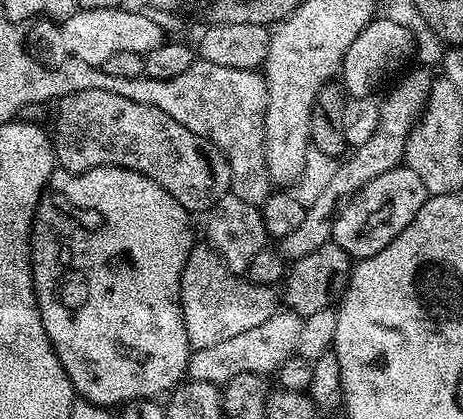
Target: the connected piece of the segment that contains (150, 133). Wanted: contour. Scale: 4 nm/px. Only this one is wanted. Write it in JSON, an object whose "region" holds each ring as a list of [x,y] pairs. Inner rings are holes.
{"region":[[[92,88],[81,89],[79,92],[68,93],[66,96],[57,100],[56,107],[58,107],[58,116],[54,119],[54,131],[52,130],[52,146],[54,149],[54,158],[57,166],[64,171],[87,171],[93,167],[132,167],[135,171],[141,171],[143,175],[149,176],[150,179],[154,179],[160,186],[165,189],[172,197],[176,197],[176,201],[183,207],[184,210],[197,213],[197,211],[203,211],[203,213],[209,212],[213,208],[214,204],[219,203],[227,193],[231,190],[231,169],[230,161],[227,152],[217,146],[217,144],[211,142],[204,136],[197,135],[192,132],[186,125],[180,124],[174,120],[166,112],[162,112],[161,109],[155,107],[152,104],[141,104],[140,101],[134,101],[128,97],[121,96],[118,92],[112,92],[108,89]]]}

